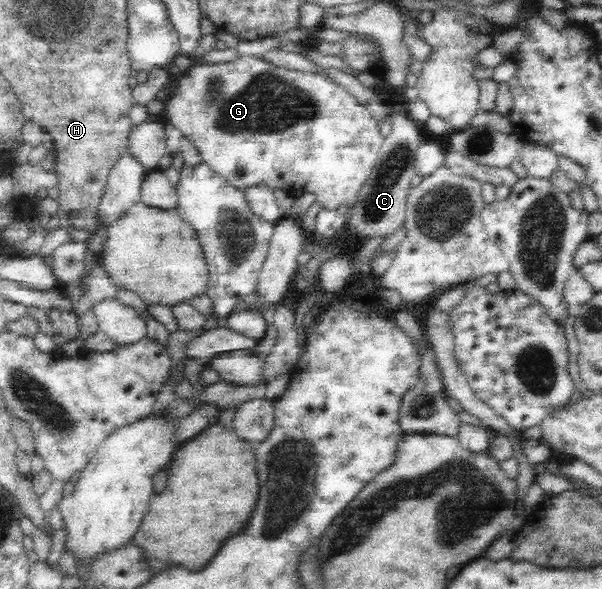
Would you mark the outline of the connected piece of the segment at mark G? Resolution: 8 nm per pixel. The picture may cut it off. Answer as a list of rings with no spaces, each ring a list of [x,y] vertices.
[[[240,56],[233,62],[225,64],[211,64],[196,61],[183,74],[174,78],[171,82],[172,91],[168,99],[163,102],[165,114],[169,118],[170,124],[179,130],[184,138],[191,141],[201,153],[203,163],[209,165],[219,176],[223,177],[230,185],[235,187],[252,187],[255,185],[265,185],[269,188],[281,188],[288,191],[293,197],[298,197],[303,192],[312,192],[316,196],[316,201],[321,209],[336,210],[341,204],[351,206],[357,204],[357,192],[365,184],[375,162],[378,152],[381,150],[384,136],[381,135],[378,122],[371,118],[367,107],[357,103],[357,99],[341,85],[329,80],[325,76],[317,73],[299,72],[296,69],[282,68],[262,58],[253,56]]]

